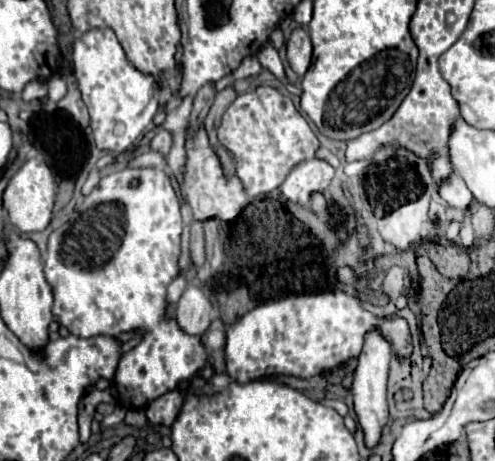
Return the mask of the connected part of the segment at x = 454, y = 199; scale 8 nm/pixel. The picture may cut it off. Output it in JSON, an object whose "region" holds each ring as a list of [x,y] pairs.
{"region":[[[451,174],[449,178],[445,178],[445,182],[439,184],[437,194],[439,194],[443,200],[447,200],[447,204],[457,206],[457,208],[461,208],[461,210],[465,210],[467,204],[471,202],[471,198],[473,198],[471,190],[465,186],[463,178],[457,176],[457,174]]]}

